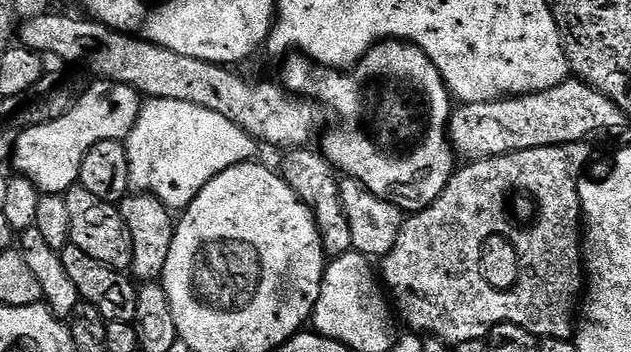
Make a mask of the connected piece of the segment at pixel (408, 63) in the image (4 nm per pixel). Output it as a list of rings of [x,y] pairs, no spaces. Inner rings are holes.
[[[383,39],[370,47],[349,69],[319,67],[313,59],[301,53],[291,54],[286,61],[282,67],[281,86],[291,96],[305,97],[327,108],[330,106],[338,118],[320,144],[322,154],[334,166],[335,172],[360,181],[364,189],[396,204],[403,213],[423,211],[438,199],[456,170],[456,155],[448,142],[452,96],[430,58],[418,46],[403,43],[400,39]]]

